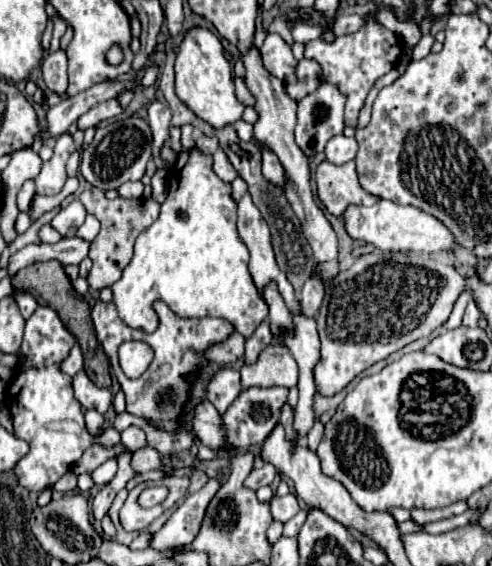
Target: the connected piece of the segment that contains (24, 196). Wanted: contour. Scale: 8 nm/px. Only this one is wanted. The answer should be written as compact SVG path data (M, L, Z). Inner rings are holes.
M26 181L18 193L18 209L22 213L28 213L30 211L30 205L32 205L32 199L36 195L36 183L34 181Z

